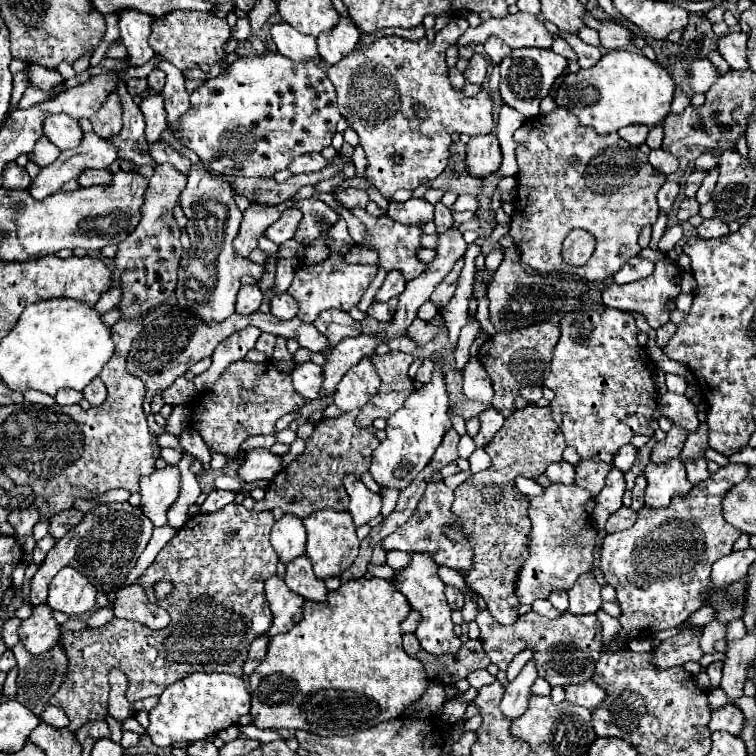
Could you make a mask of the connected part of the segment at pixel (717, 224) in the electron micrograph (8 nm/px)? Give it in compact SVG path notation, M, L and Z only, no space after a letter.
M706 219L706 221L698 227L698 235L700 235L702 239L722 237L722 235L728 235L728 225L722 223L720 219Z

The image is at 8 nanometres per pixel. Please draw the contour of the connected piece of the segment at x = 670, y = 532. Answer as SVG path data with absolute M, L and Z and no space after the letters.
M726 465L720 467L714 475L710 475L704 483L698 483L688 491L688 495L676 495L672 503L664 509L650 509L644 507L638 513L638 519L634 527L610 533L602 543L602 571L606 581L616 589L618 603L620 603L620 633L616 635L614 643L610 647L602 645L602 651L622 651L628 647L628 643L636 637L656 633L660 629L680 627L694 611L702 607L700 595L710 587L710 571L714 561L728 555L732 551L734 541L742 535L742 531L736 531L730 523L722 517L722 499L728 493L728 489L748 477L746 465Z

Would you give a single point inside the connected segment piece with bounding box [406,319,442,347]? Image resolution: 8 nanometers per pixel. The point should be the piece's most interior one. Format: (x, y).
(420, 331)

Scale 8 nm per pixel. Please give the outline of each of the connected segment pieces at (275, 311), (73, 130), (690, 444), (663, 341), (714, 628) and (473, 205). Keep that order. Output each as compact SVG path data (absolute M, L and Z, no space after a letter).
M282 293L282 295L276 295L274 299L272 299L272 303L270 303L270 311L272 311L272 315L276 315L278 319L292 319L292 317L296 317L296 313L298 313L298 303L296 303L296 299L292 299L288 293Z
M64 113L46 117L46 121L44 121L44 133L62 151L80 145L80 139L84 135L80 123L76 119L72 119L72 117L64 115Z
M700 423L698 431L690 433L690 437L686 439L684 443L684 449L680 453L680 459L684 461L686 457L690 459L698 459L698 457L704 457L704 449L708 447L708 425L706 423Z
M666 323L664 327L660 327L660 329L656 331L656 345L658 345L660 349L664 349L664 347L668 345L668 339L670 339L674 333L676 333L676 325L674 325L674 323Z
M710 621L706 627L704 627L704 635L700 639L702 643L702 651L704 653L714 653L714 643L718 639L726 639L726 625L720 623L720 621Z
M460 195L454 203L454 211L476 211L478 209L478 197L474 195Z

